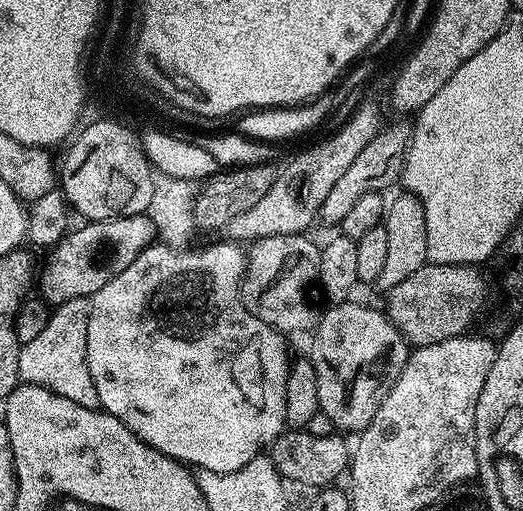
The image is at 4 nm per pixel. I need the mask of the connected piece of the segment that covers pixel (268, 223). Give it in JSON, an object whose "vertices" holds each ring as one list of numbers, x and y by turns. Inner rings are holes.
{"vertices":[[358,105,356,113,329,140,324,140,321,144,316,144,313,148,298,153,285,168,281,167,274,186,270,186,270,190,266,190,265,196,254,206,250,206,250,210,242,210,242,214,238,214,238,218,230,218,226,229,227,239,232,242,251,242,271,236,298,236,307,233,309,231,307,228,312,223,317,223,320,208,326,202,326,194,330,194,330,189,338,183,338,178,342,178,345,170,350,170,354,158,358,158,358,154,362,154,365,146,379,134,382,125,385,123,383,120,384,116,380,113,378,105]]}

